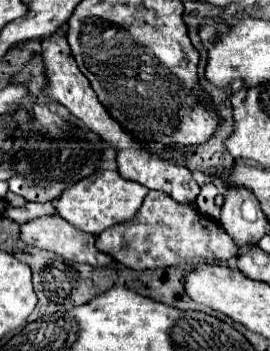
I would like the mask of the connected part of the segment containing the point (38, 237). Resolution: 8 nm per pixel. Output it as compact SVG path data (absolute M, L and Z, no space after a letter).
M60 215L24 223L20 227L20 237L32 247L52 251L68 261L88 263L92 267L108 267L114 261L110 255L96 249L94 235L76 231L76 227L72 227L66 219L60 219Z

